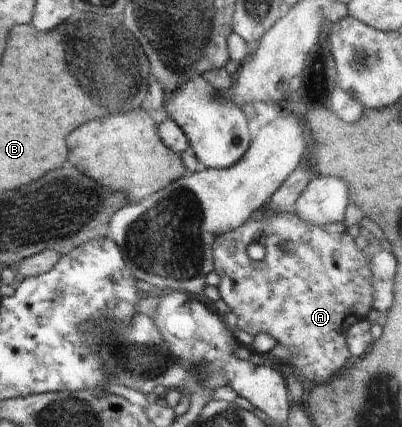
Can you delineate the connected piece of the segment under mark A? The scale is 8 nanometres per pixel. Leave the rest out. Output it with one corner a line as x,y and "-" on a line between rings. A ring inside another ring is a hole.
266,206
261,210
256,211
249,220
247,220
242,226
236,227
234,230
228,231
225,234
220,234
215,238
212,245
212,256
214,257
214,271
217,272
219,277
221,277
221,282
218,285
218,290
220,293
220,298
227,303
231,312
237,315
236,326
241,329
241,331
246,331
253,336
259,335
260,333
269,333
276,340
277,343
283,347
298,347
303,349
301,355
293,357
292,359
283,359
283,362
290,364
293,369
295,369
296,374
300,379
310,379
311,381
316,381
321,383
333,374
341,371
345,365
347,365
347,360
350,357
350,351
347,347
346,337
347,328
351,327
354,323
366,320
367,312
371,310
373,301
373,290
372,290
372,271
371,271
371,258
365,257
363,249
360,249
354,241
353,231
347,231
347,227
342,221
335,221
334,223
326,223
325,225
316,225
309,222
304,222
297,214
294,212
283,212
280,214
274,214
271,218
266,215
-
263,239
263,245
265,245
265,257
261,261
255,261
247,254
247,247
251,243
255,243
-
283,241
290,241
293,247
292,253
287,253
279,247

